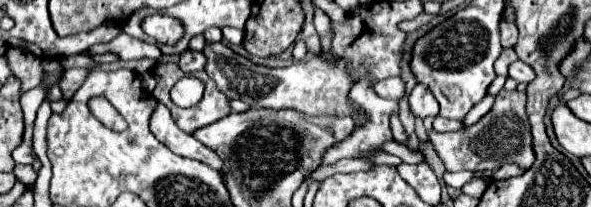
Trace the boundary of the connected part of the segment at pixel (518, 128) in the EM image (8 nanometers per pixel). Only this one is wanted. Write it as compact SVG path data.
M502 89L494 101L494 107L478 123L454 133L438 133L430 129L428 141L434 141L434 151L442 159L446 171L496 171L506 163L518 163L520 169L526 171L534 163L534 151L530 123L524 107L526 93Z

